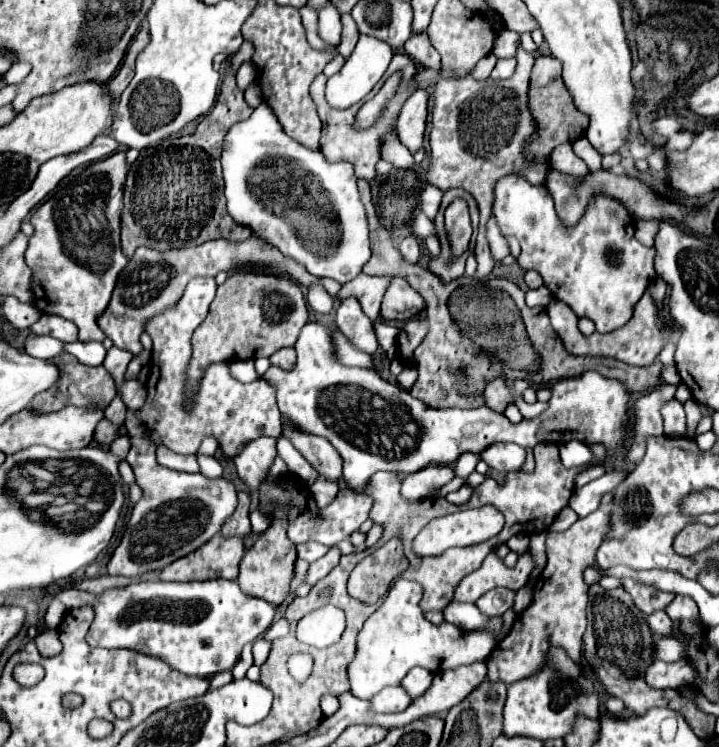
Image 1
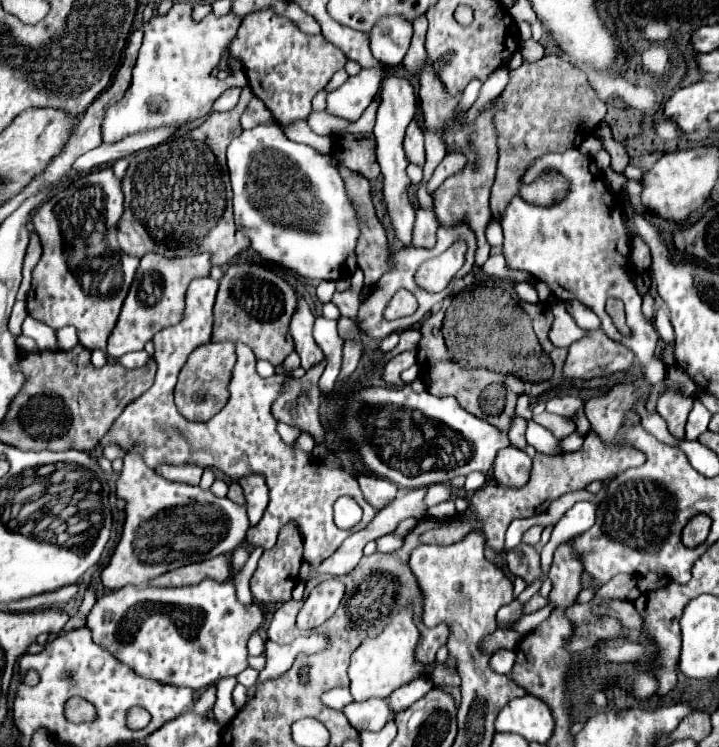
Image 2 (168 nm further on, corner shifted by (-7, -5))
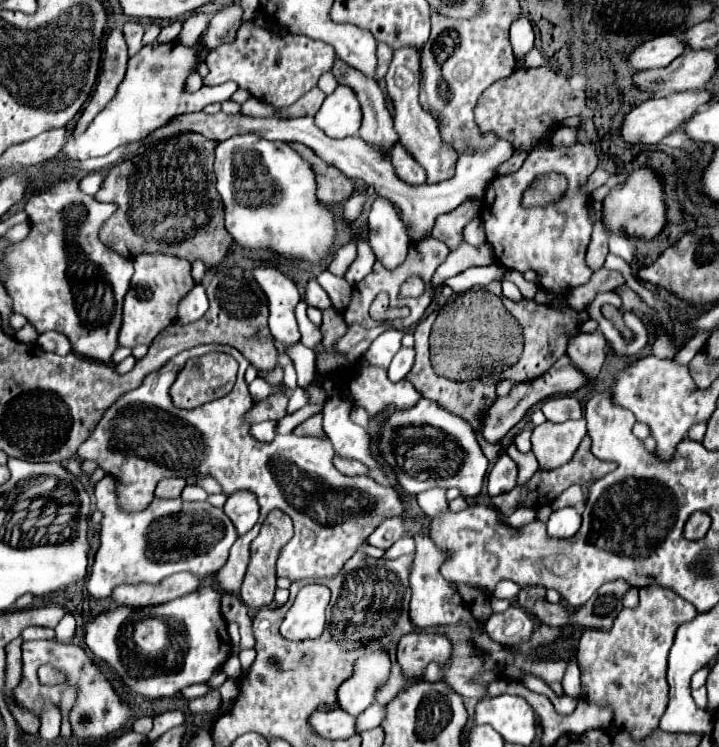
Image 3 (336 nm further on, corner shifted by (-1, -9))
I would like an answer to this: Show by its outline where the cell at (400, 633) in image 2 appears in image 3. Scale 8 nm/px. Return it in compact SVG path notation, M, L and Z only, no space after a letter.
M385 647L373 649L355 661L353 675L339 687L339 707L351 715L359 715L373 701L375 693L383 683L387 683L391 673L391 659Z

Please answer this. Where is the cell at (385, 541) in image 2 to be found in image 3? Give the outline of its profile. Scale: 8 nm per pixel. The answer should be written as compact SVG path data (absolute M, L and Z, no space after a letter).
M403 537L403 539L399 539L397 543L393 543L393 545L385 551L385 557L387 557L387 559L395 559L395 557L401 557L401 555L409 555L409 553L415 553L413 537Z

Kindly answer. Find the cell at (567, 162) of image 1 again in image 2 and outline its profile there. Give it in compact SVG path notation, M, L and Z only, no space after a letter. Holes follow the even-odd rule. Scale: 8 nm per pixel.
M579 149L547 153L535 159L521 177L521 183L533 183L535 177L549 167L561 171L567 177L569 193L565 201L551 207L529 205L519 195L511 199L501 219L505 237L503 255L507 265L511 269L527 271L533 279L547 283L559 301L579 299L583 305L591 307L601 319L601 329L605 335L633 351L635 359L645 369L645 379L653 385L663 381L665 365L663 361L655 359L659 333L653 323L645 319L641 311L641 295L637 293L631 273L627 271L629 237L625 237L623 213L617 211L621 209L617 195L605 187L603 175L595 167L595 161L589 155L583 155ZM609 297L617 297L625 303L627 325L633 333L631 337L623 337L619 331L615 331L611 317L605 313L605 301Z

